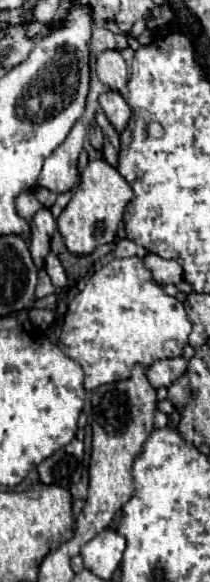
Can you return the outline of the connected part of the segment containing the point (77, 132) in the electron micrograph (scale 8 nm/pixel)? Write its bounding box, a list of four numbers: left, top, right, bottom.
[37,122,87,194]

